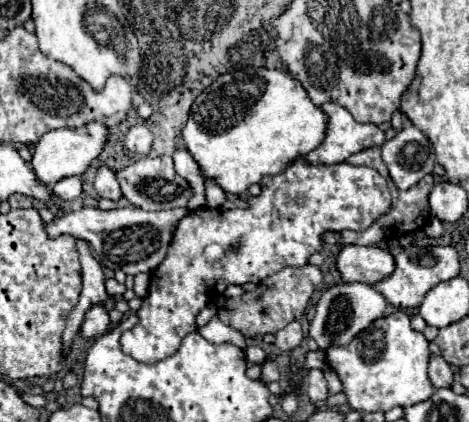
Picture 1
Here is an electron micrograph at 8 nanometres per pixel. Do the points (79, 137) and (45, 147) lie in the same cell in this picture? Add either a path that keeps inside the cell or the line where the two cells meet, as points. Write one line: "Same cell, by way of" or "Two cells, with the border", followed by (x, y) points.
Same cell, by way of (62, 141)

